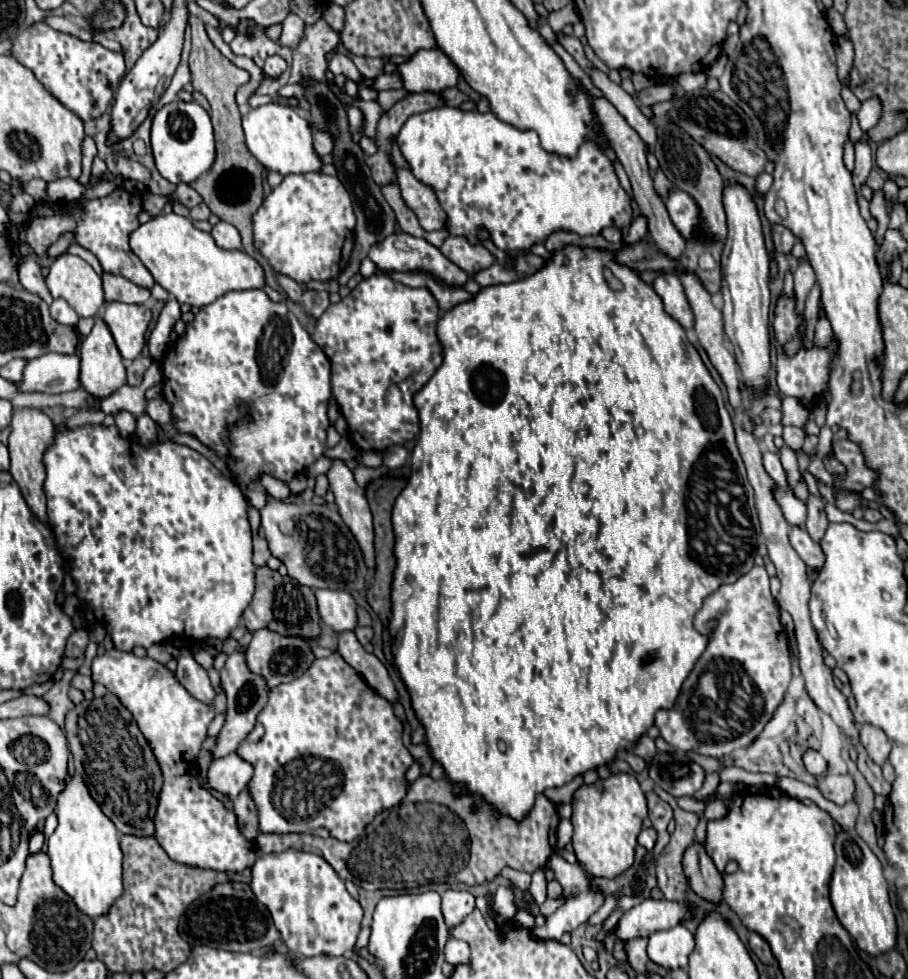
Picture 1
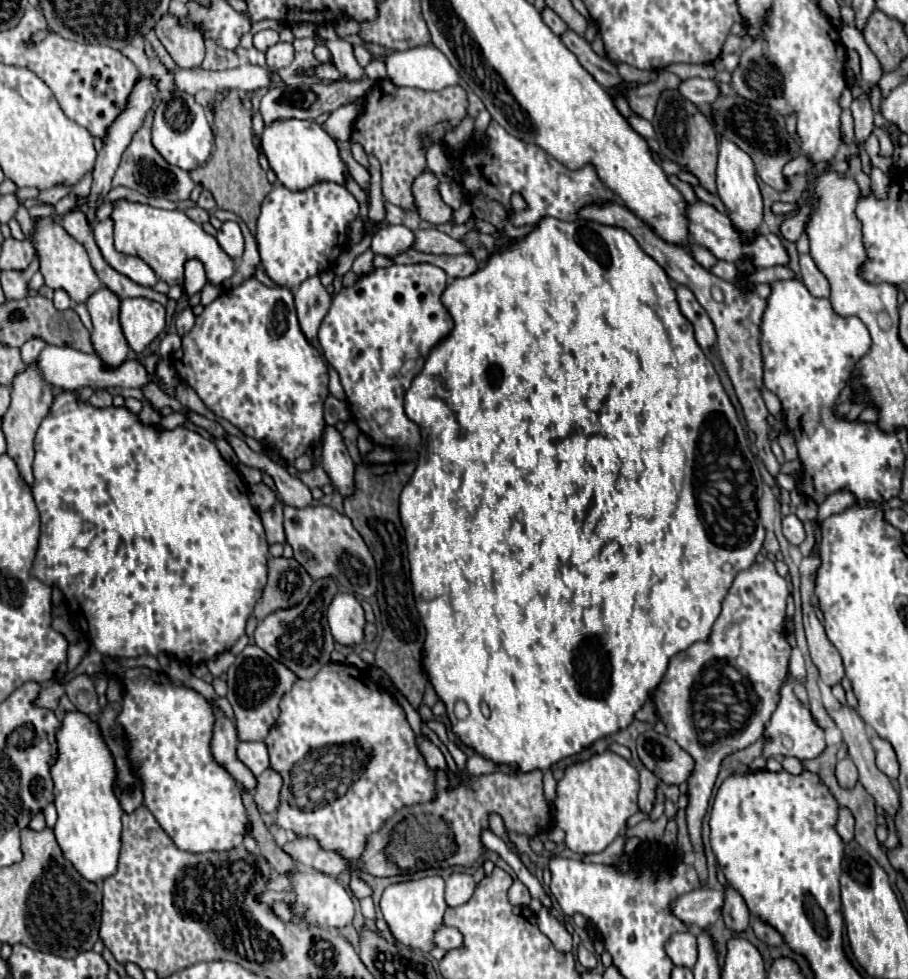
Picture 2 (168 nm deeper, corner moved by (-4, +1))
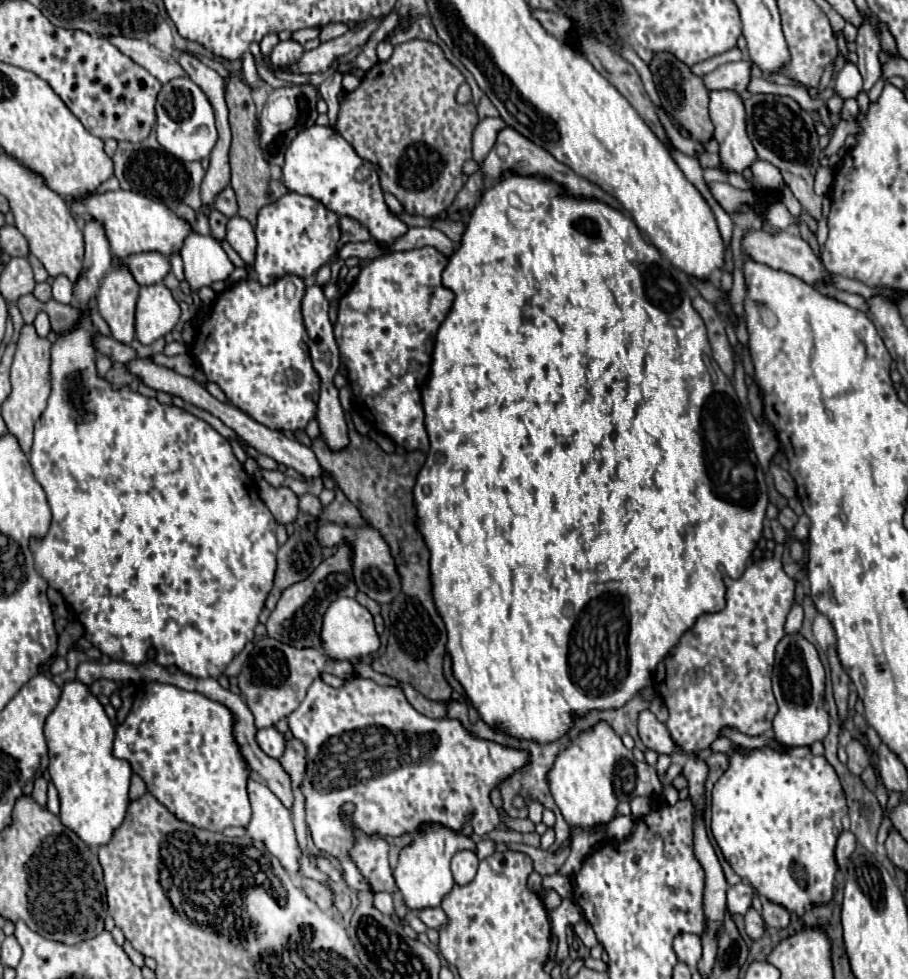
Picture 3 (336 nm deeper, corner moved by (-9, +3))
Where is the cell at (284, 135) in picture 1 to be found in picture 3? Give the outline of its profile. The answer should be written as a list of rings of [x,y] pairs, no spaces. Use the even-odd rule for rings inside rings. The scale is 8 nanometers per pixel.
[[[313,125],[301,131],[297,139],[293,139],[289,151],[285,153],[283,183],[289,191],[309,195],[337,215],[345,215],[359,221],[377,241],[393,243],[393,239],[405,235],[407,231],[407,225],[395,213],[391,213],[383,201],[377,167],[361,159],[355,149],[339,133],[333,131],[333,127]],[[365,171],[369,173],[369,177],[365,177]]]

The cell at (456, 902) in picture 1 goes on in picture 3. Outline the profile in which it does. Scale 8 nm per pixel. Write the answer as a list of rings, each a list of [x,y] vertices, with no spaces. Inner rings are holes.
[[[459,851],[453,855],[453,861],[451,861],[451,873],[453,873],[453,879],[461,885],[469,883],[473,879],[473,875],[477,873],[477,855],[473,851]]]

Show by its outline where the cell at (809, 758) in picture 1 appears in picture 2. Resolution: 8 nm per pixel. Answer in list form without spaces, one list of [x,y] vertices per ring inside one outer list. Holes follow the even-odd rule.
[[[792,677],[786,679],[782,691],[780,691],[780,701],[778,709],[774,711],[768,727],[764,729],[766,745],[764,745],[764,757],[796,757],[800,761],[804,759],[816,759],[824,753],[826,743],[824,743],[824,731],[812,721],[812,715],[808,709],[796,699],[792,691]]]

